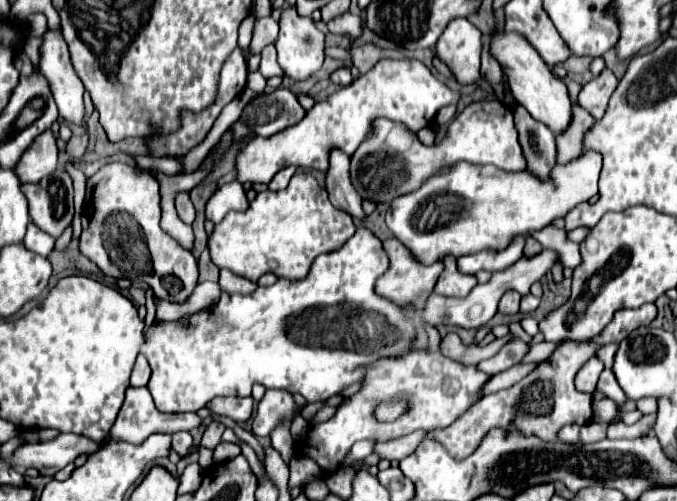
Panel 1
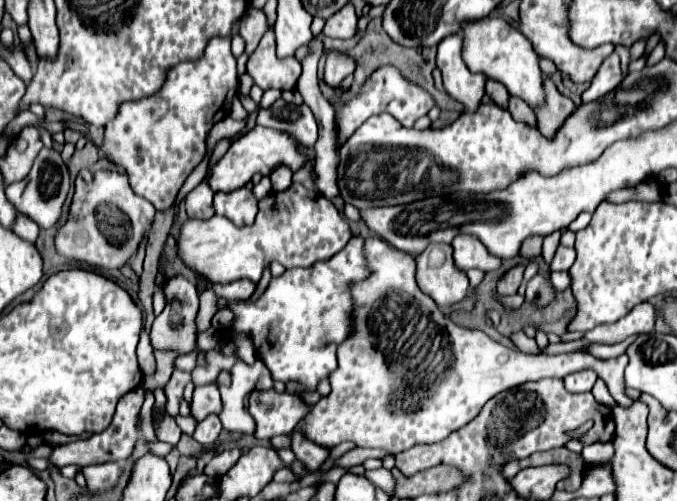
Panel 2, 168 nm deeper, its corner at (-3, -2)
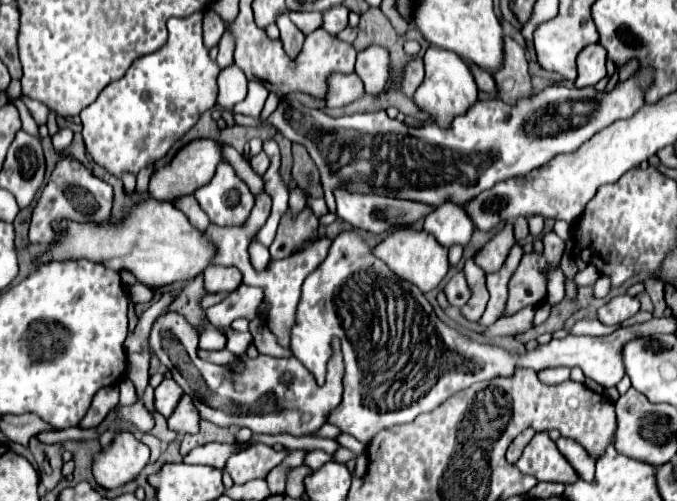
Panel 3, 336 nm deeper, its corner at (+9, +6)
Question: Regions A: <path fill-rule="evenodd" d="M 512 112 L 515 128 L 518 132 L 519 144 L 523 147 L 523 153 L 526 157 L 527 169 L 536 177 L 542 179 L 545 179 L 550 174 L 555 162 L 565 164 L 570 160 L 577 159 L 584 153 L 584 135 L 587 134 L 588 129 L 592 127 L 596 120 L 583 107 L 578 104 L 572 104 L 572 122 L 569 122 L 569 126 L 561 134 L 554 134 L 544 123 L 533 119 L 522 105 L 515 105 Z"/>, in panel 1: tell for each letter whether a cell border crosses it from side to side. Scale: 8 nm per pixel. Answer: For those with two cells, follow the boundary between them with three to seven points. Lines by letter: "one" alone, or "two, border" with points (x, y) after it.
A: two, border (555, 134), (556, 148), (556, 161)

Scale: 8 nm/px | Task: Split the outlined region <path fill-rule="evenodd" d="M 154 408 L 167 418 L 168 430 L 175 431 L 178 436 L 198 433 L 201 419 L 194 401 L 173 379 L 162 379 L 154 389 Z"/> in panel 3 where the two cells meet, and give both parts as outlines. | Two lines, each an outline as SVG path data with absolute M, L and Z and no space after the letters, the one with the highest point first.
M169 378L162 379L162 383L154 389L155 411L165 418L170 417L177 402L180 401L181 394L183 394L182 388L176 384L176 381Z
M183 392L172 415L167 418L167 428L175 431L178 436L187 433L195 434L198 433L200 420L200 414L197 413L192 397Z

